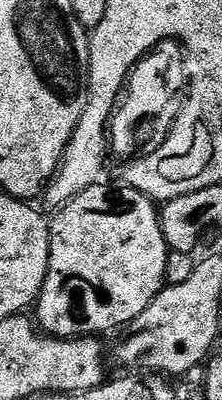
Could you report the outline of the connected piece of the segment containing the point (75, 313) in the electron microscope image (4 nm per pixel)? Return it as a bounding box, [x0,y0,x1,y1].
[36,185,172,338]

